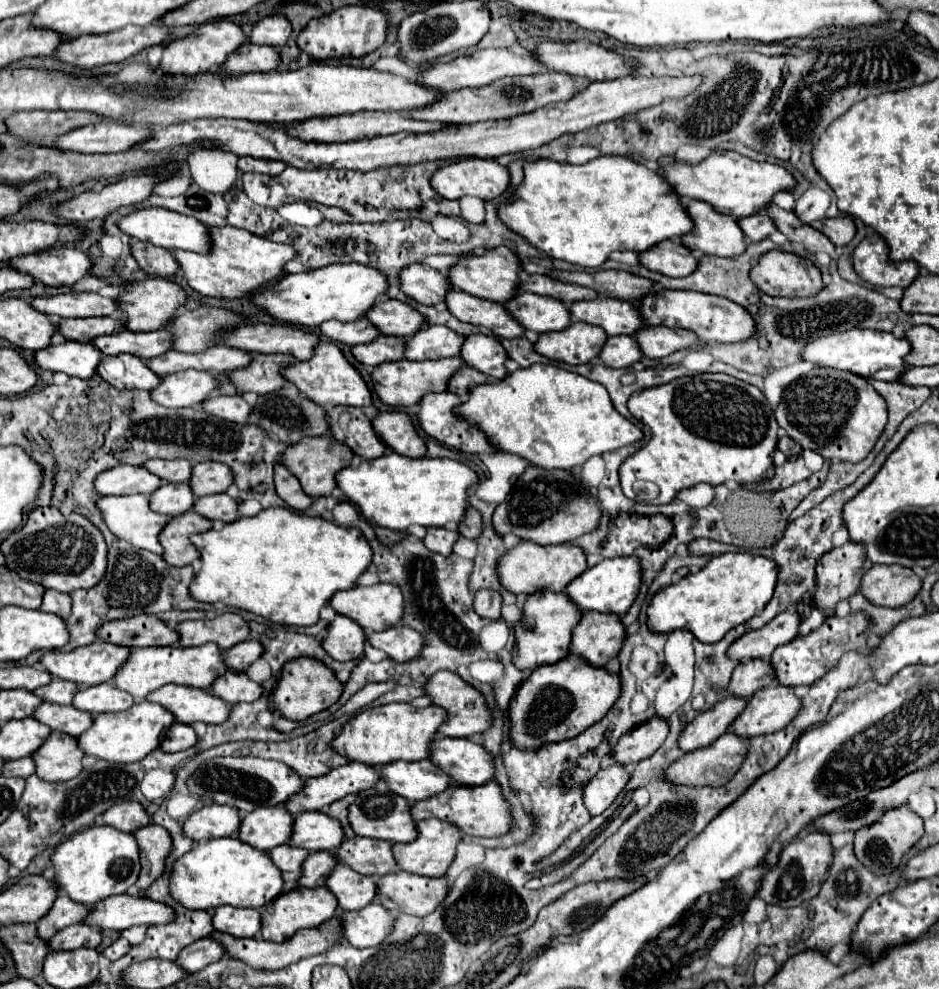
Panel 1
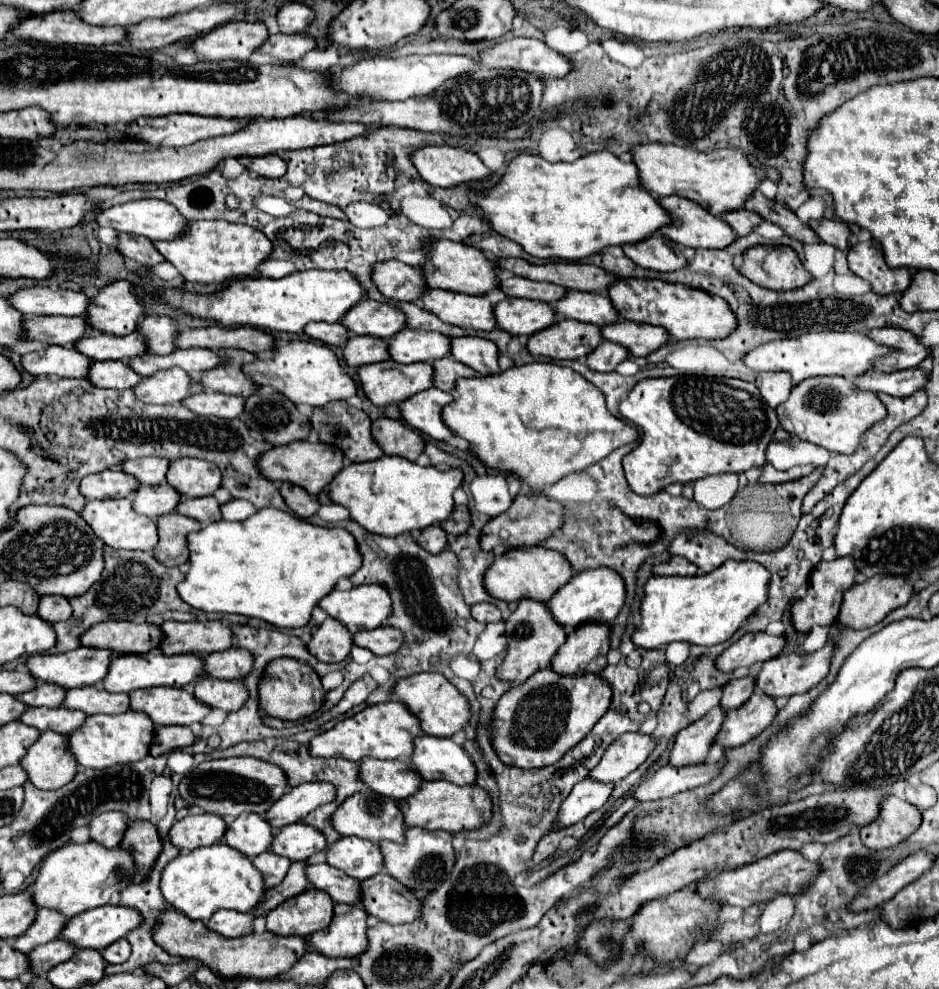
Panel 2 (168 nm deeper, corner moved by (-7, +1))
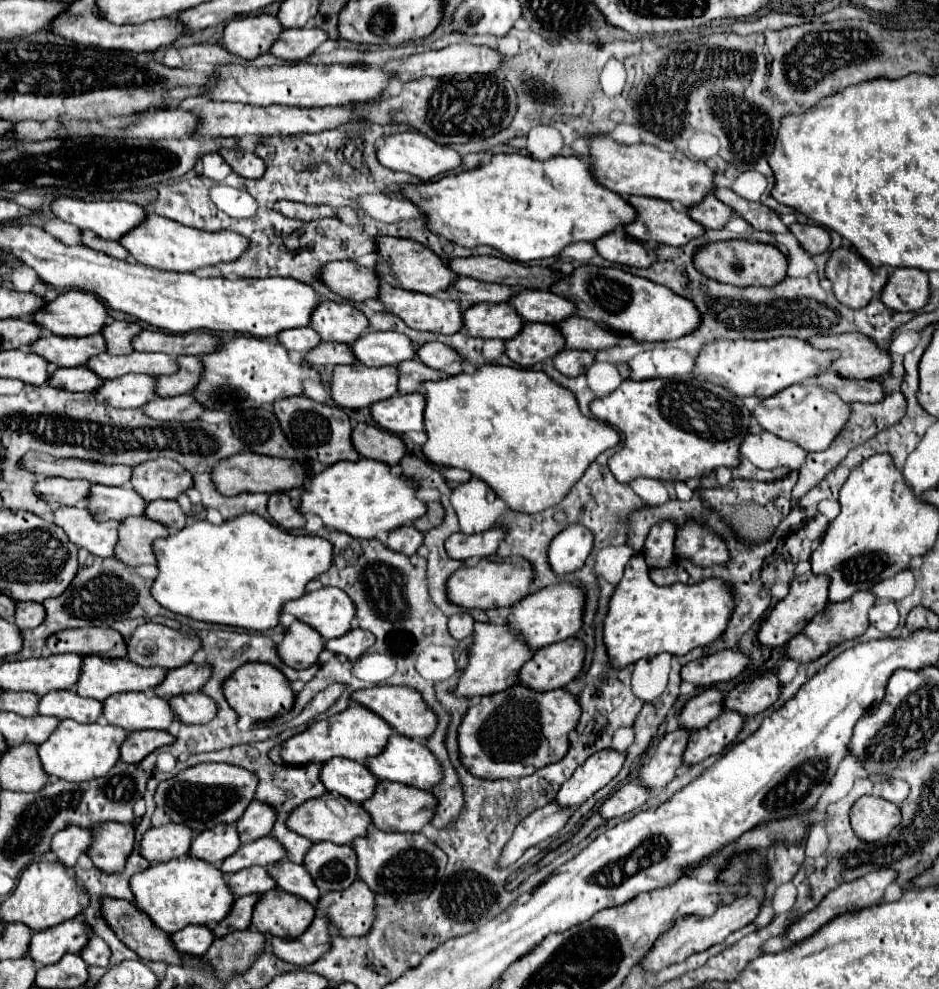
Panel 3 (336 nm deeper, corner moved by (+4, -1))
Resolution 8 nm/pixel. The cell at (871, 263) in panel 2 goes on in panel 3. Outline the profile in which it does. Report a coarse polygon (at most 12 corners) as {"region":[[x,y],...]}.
{"region":[[839,247],[825,265],[841,305],[861,309],[881,293],[889,267],[873,269]]}

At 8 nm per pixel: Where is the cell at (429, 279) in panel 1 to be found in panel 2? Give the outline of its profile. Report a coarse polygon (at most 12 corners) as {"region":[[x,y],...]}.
{"region":[[394,259],[374,267],[374,283],[394,301],[428,291],[420,269]]}

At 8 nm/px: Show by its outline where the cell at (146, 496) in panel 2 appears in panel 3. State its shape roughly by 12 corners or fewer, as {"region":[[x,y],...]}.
{"region":[[91,485],[87,509],[97,521],[143,515],[131,487]]}

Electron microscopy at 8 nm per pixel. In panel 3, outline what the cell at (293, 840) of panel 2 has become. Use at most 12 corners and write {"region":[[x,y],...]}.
{"region":[[273,837],[241,845],[219,869],[225,875],[245,867],[267,867],[285,857]]}

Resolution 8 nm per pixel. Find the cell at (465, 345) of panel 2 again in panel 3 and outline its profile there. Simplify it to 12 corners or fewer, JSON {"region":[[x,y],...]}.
{"region":[[441,343],[417,347],[415,357],[443,375],[461,373],[461,357]]}

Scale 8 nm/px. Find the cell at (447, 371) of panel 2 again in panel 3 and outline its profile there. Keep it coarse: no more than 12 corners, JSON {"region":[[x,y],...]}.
{"region":[[415,359],[397,365],[399,395],[415,393],[421,381],[439,379]]}

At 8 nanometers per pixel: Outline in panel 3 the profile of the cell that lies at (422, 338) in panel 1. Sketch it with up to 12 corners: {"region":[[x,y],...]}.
{"region":[[395,331],[363,333],[351,351],[367,367],[399,365],[415,345]]}

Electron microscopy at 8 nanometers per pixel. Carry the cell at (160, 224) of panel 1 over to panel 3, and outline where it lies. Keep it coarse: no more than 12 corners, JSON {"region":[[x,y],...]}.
{"region":[[57,197],[57,219],[99,237],[123,237],[145,219],[127,201]]}

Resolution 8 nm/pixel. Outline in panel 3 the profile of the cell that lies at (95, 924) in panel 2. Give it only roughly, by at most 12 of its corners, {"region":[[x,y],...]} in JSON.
{"region":[[81,917],[33,933],[27,957],[53,965],[89,937]]}

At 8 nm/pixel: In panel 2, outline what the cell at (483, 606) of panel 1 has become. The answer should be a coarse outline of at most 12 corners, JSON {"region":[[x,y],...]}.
{"region":[[492,603],[472,605],[480,623],[500,621],[500,609]]}

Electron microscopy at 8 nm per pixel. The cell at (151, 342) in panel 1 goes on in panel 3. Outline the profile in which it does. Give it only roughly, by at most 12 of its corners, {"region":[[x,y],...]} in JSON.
{"region":[[43,335],[29,345],[55,367],[85,365],[103,337]]}

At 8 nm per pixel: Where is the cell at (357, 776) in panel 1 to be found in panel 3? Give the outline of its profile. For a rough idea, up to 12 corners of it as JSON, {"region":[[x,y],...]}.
{"region":[[251,801],[235,821],[241,843],[267,837],[273,809]]}

